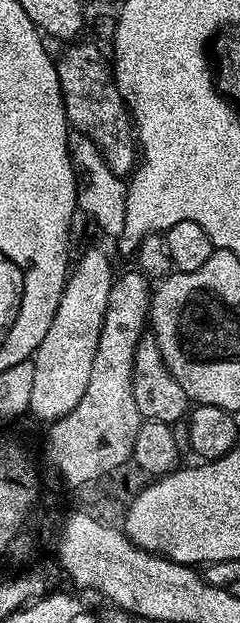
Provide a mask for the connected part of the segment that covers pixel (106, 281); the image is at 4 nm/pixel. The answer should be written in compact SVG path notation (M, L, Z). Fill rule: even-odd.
M98 248L88 249L79 261L78 259L75 261L66 282L66 289L62 291L56 318L52 318L52 326L48 326L48 334L44 334L44 342L40 342L32 357L34 374L29 411L34 412L36 419L53 422L64 418L69 412L76 410L76 402L84 398L84 390L88 390L88 378L92 378L92 362L96 358L96 346L100 342L104 314L108 310L108 294L112 290L115 279L116 274L112 272L109 258Z

